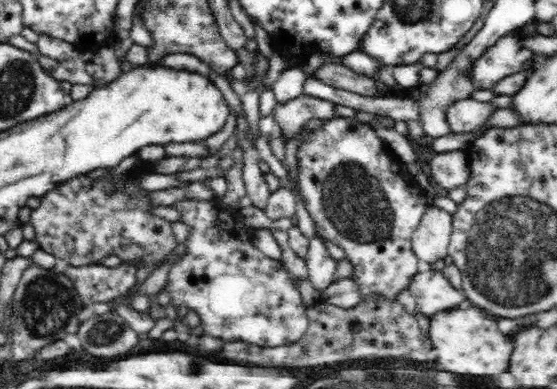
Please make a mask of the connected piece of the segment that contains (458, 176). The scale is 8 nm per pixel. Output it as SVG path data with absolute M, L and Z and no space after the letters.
M462 150L436 152L428 165L431 178L447 191L466 185L471 174L468 158Z

